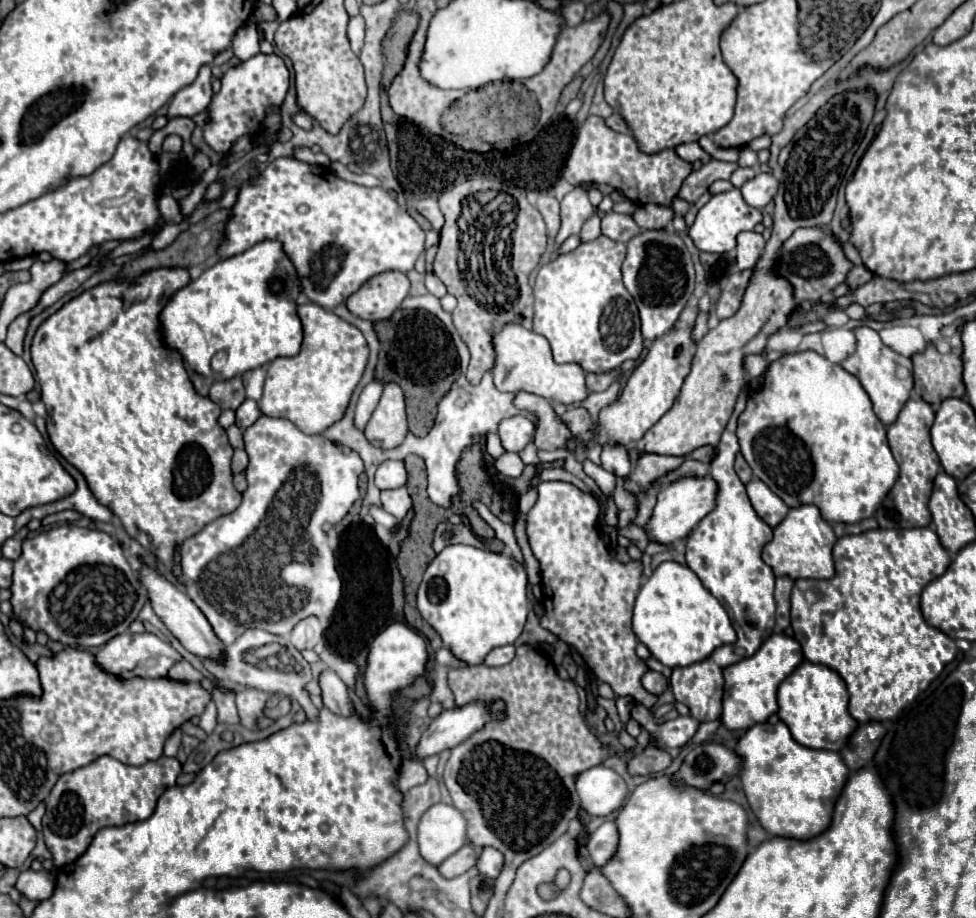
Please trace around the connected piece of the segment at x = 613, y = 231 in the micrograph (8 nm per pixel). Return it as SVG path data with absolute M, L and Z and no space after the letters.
M608 211L602 215L602 235L614 241L630 241L636 233L640 233L640 227L634 223L630 215Z

